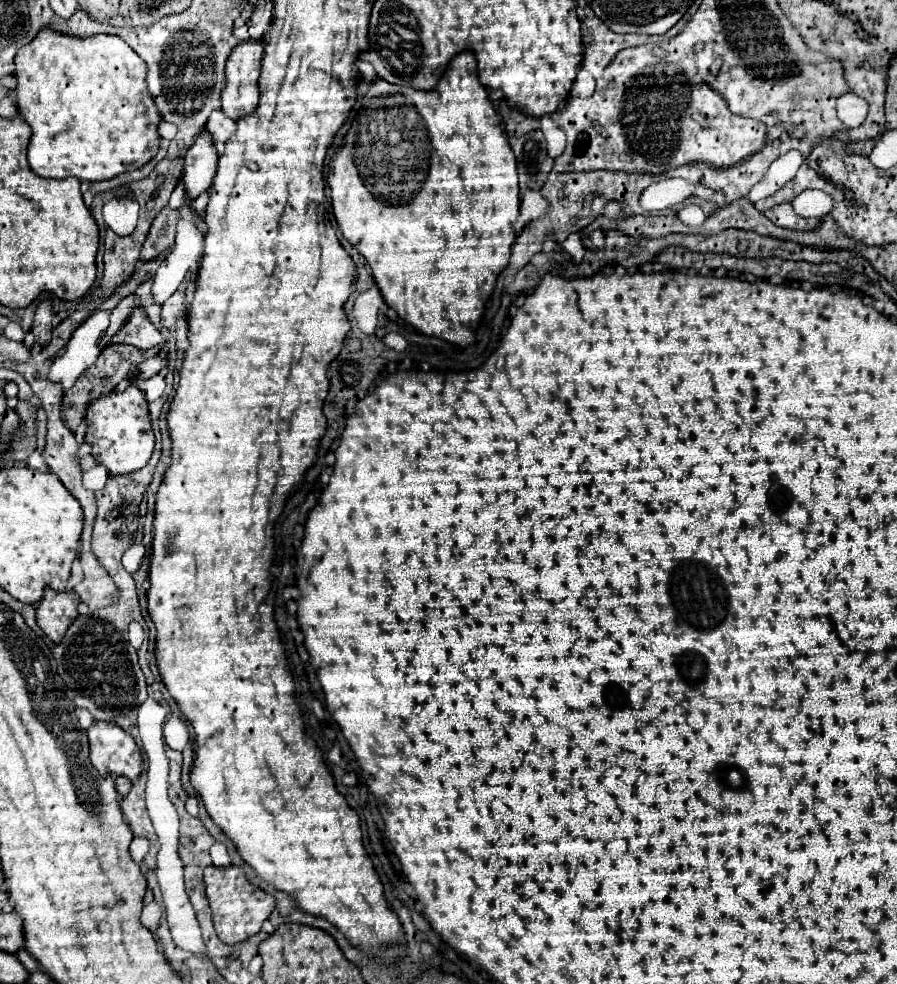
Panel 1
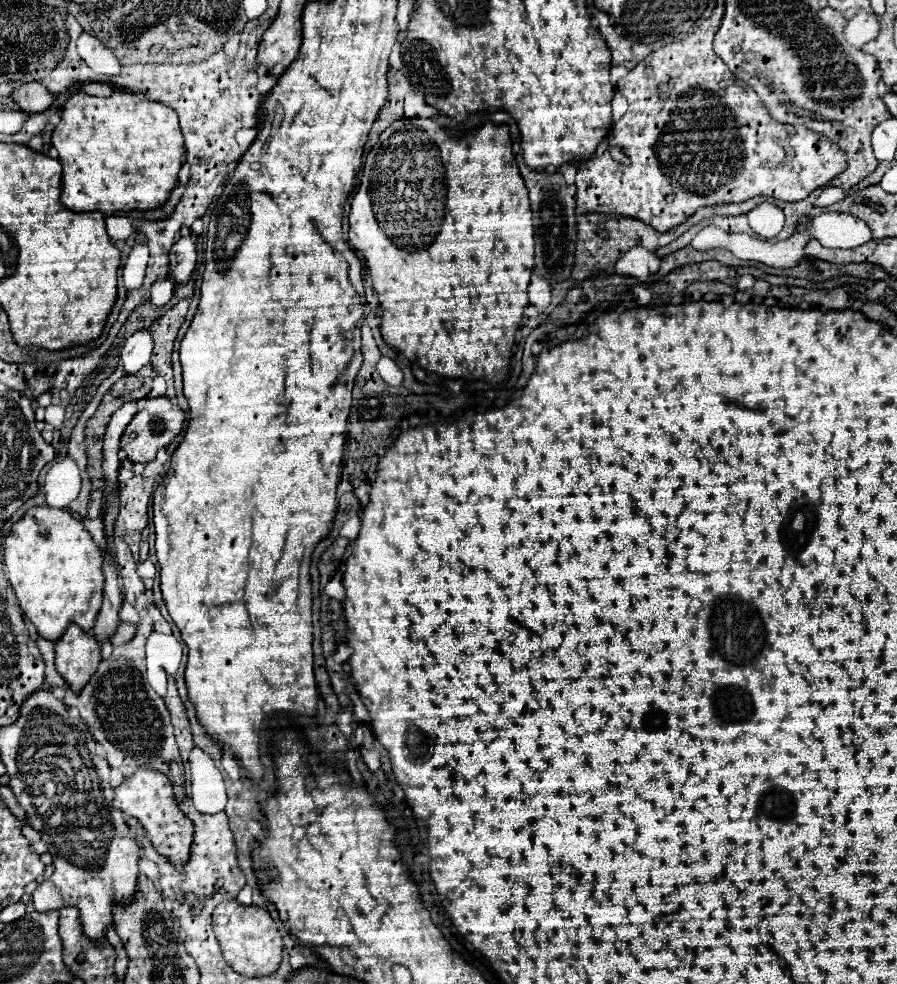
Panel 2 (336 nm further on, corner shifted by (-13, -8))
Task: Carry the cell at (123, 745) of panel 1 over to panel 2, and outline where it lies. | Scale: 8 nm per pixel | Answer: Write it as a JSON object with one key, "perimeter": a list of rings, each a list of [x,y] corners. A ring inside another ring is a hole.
{"perimeter":[[[140,766],[132,776],[124,778],[122,784],[114,788],[112,806],[122,810],[128,816],[138,818],[140,824],[150,834],[150,842],[162,856],[166,856],[176,866],[186,864],[190,856],[190,844],[192,844],[192,822],[180,812],[172,792],[172,784],[166,774]]]}

